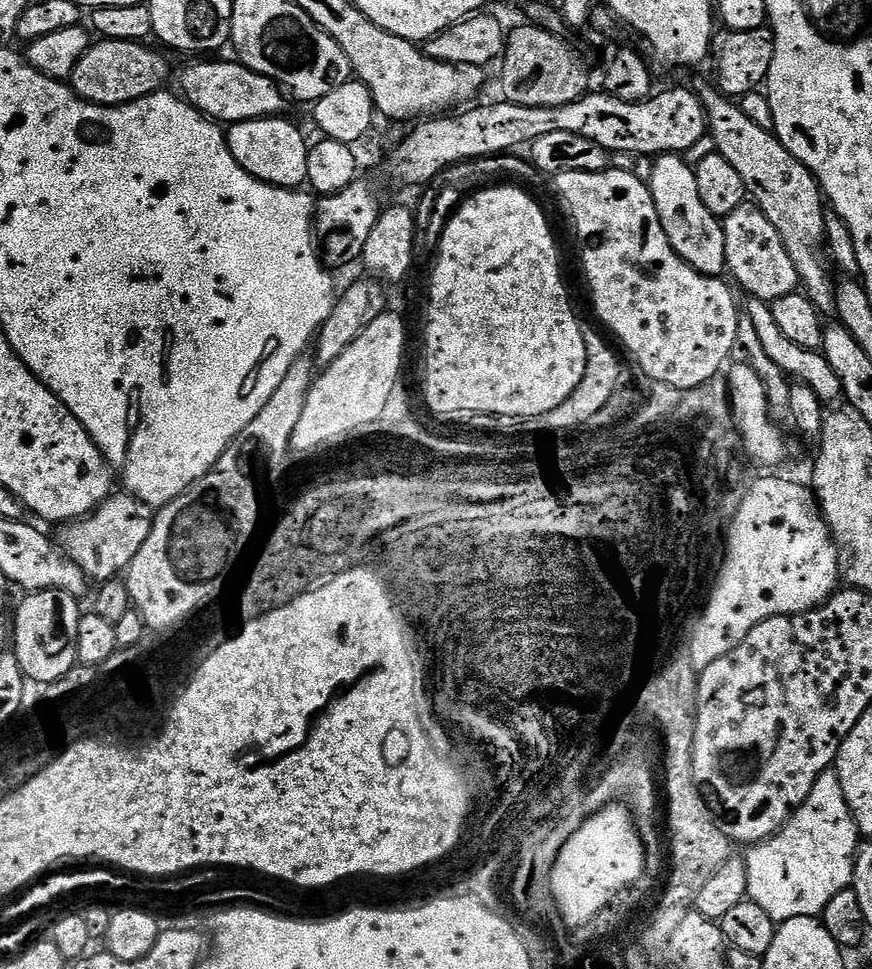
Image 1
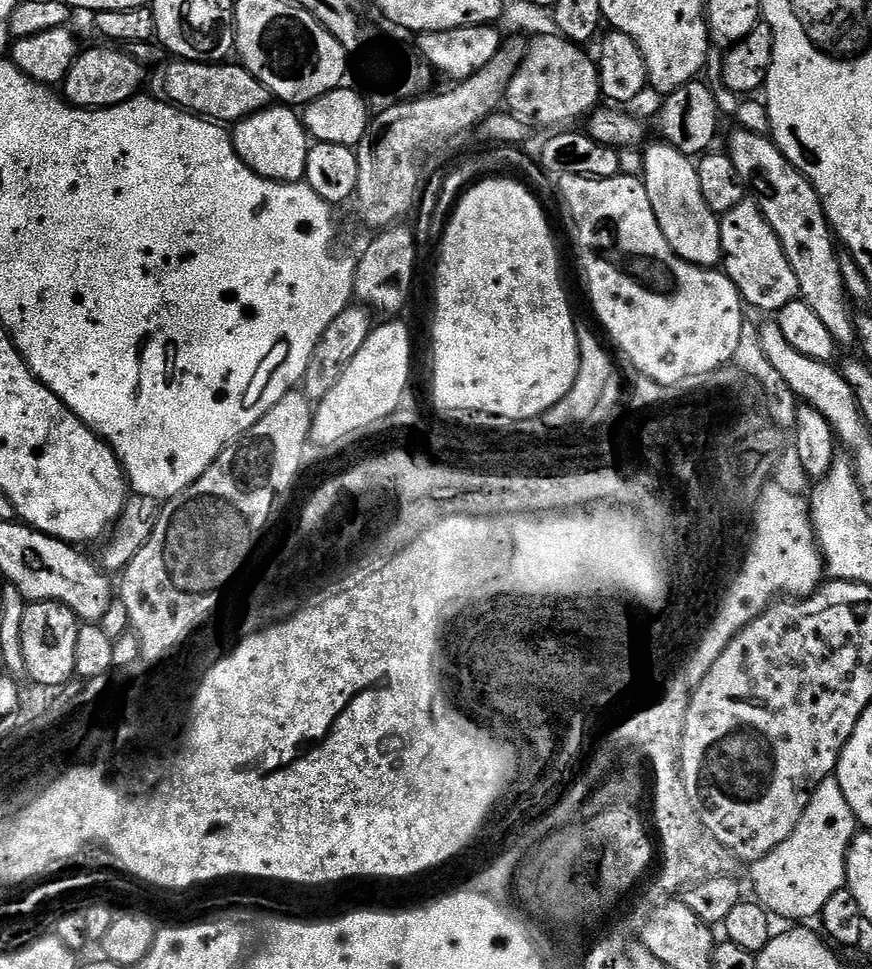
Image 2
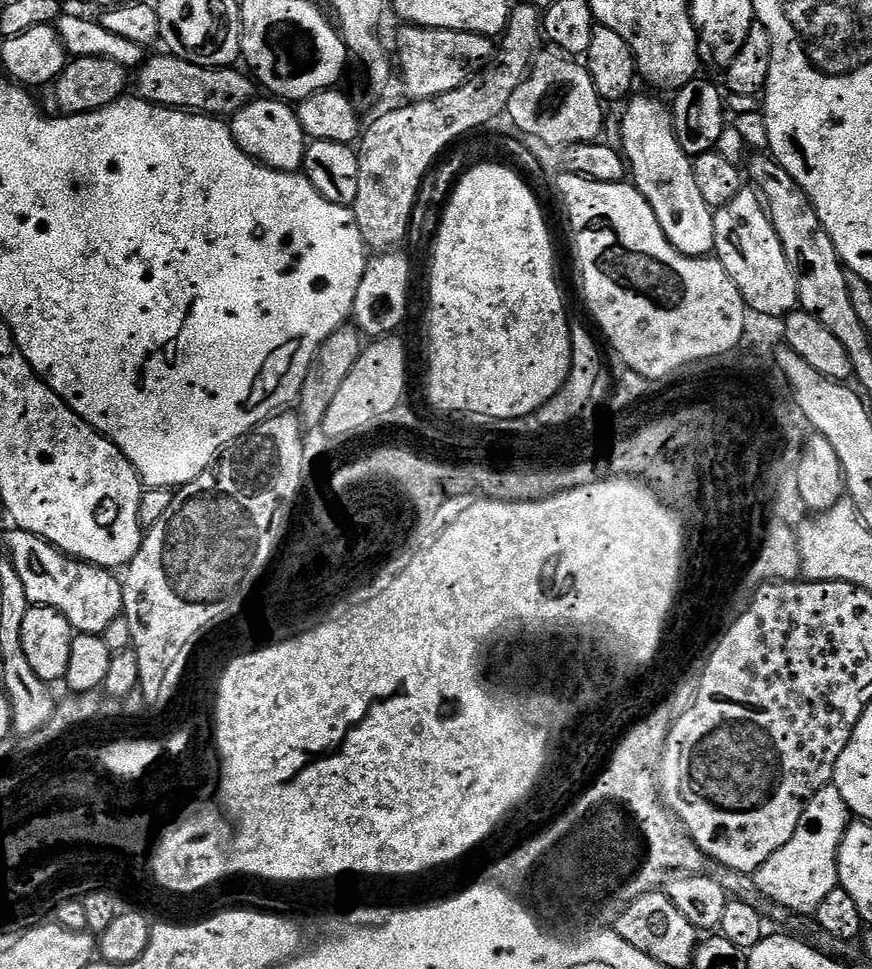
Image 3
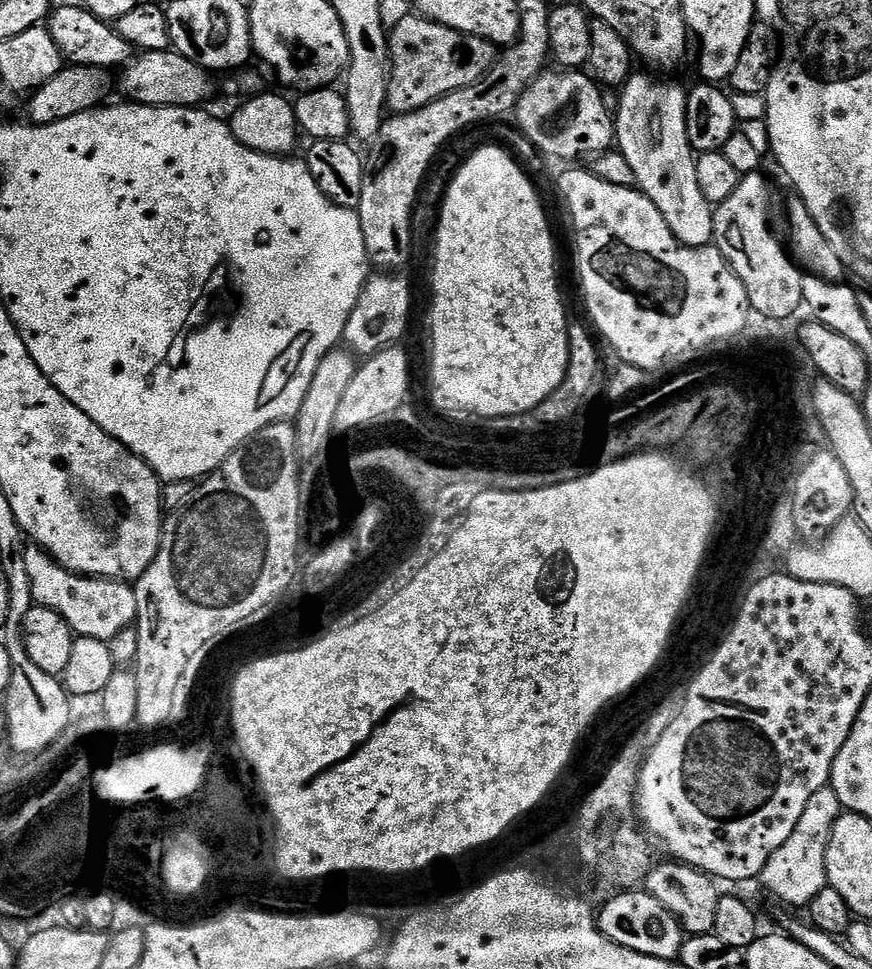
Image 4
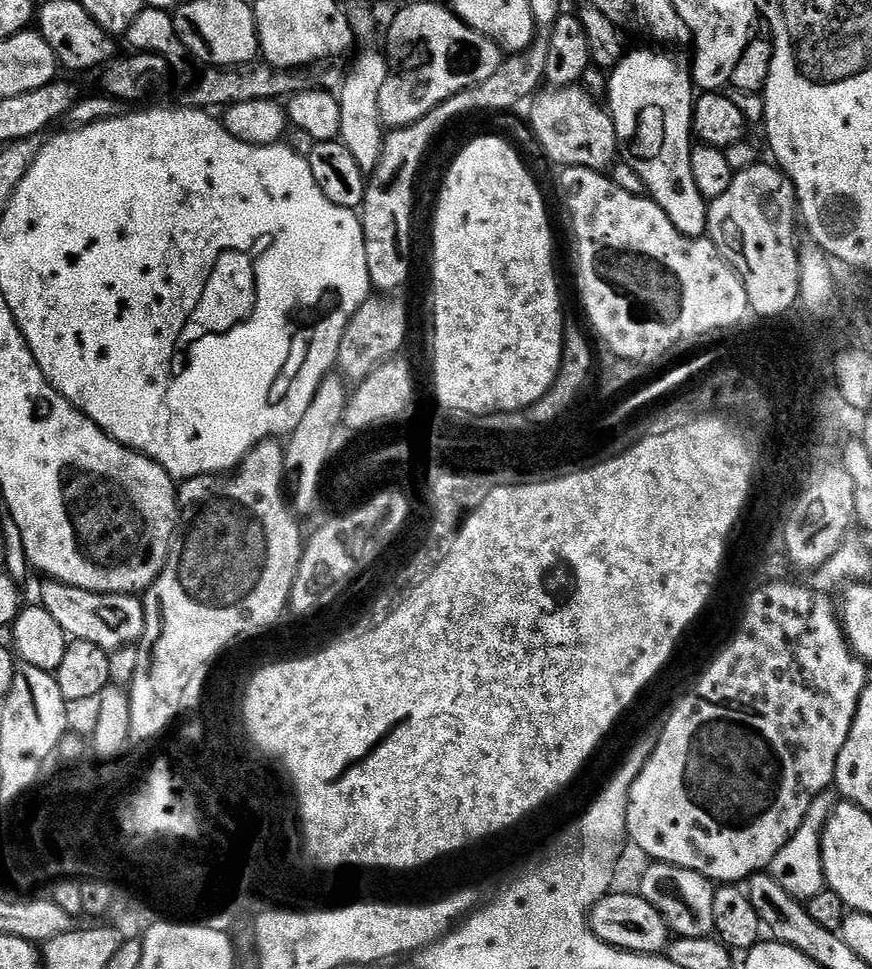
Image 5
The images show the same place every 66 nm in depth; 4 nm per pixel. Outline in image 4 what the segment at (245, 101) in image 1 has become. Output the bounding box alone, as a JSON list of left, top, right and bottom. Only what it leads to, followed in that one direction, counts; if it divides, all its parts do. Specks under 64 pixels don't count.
[118,50,213,108]

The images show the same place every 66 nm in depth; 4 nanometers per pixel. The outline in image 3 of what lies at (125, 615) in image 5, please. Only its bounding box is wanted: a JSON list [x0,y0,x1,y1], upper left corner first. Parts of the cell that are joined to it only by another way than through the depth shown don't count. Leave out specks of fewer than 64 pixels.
[6,530,124,636]

